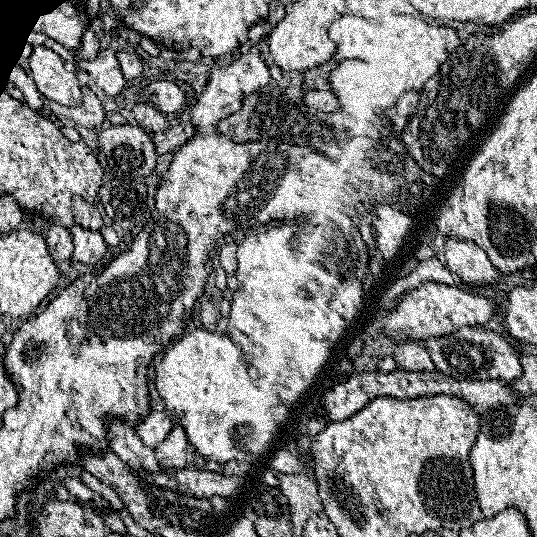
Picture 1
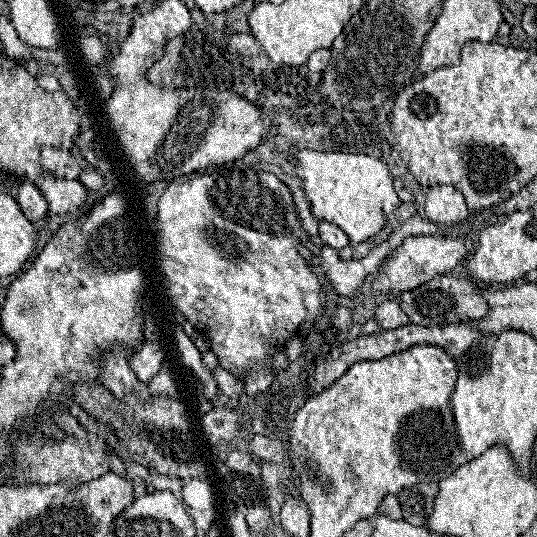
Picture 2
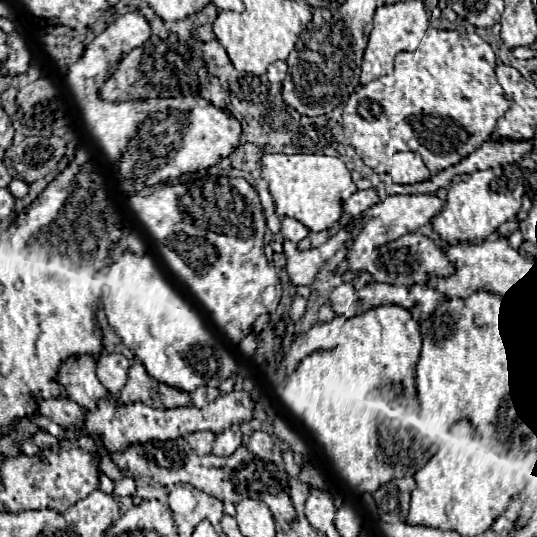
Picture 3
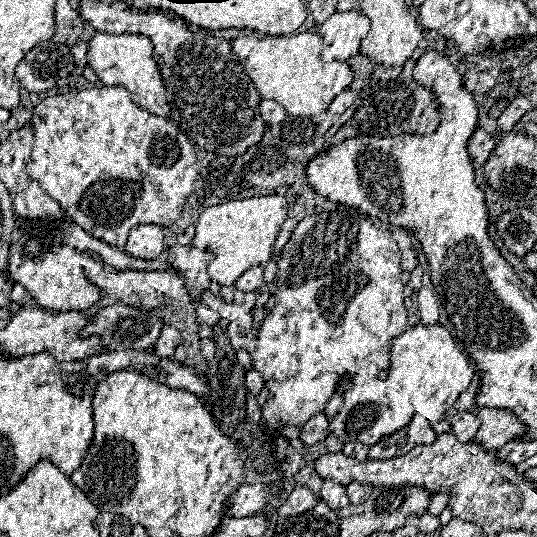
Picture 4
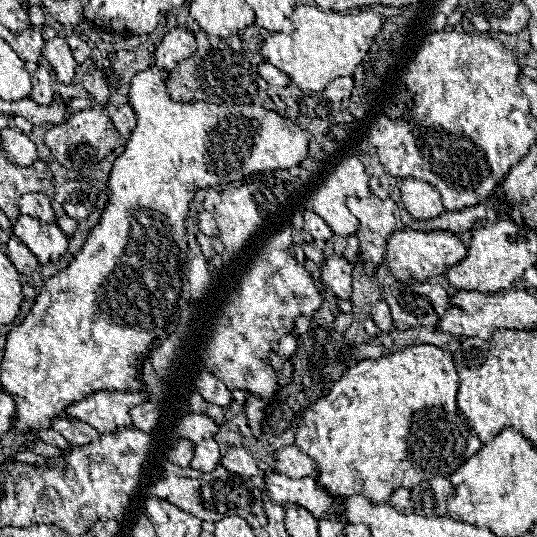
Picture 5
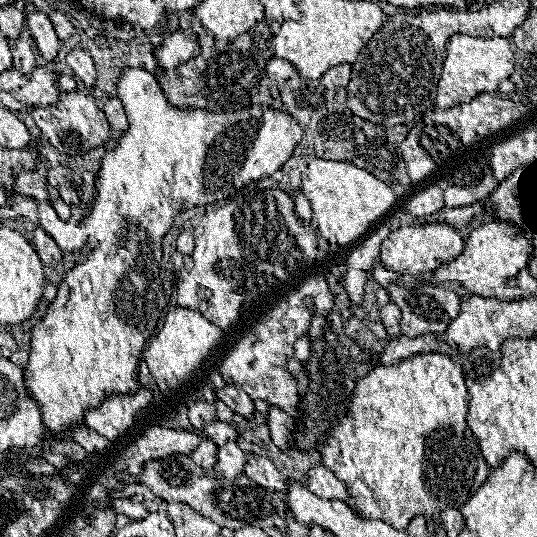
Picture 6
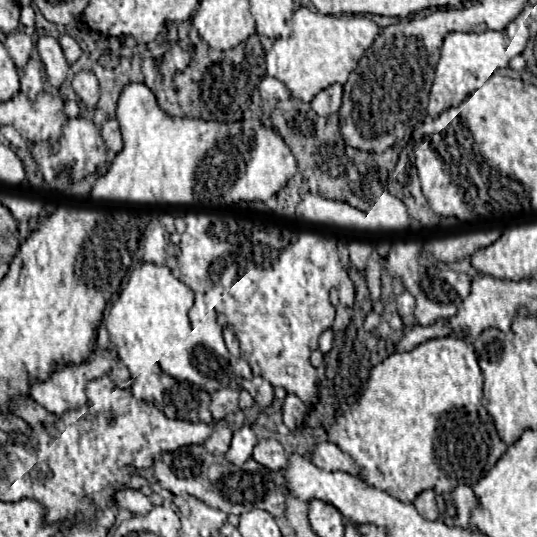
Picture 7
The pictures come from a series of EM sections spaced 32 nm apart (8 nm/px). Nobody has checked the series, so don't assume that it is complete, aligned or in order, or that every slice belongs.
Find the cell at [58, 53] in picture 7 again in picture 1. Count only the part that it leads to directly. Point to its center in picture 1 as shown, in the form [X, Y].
[106, 73]

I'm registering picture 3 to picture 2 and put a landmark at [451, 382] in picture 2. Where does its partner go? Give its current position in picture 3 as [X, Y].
[414, 349]

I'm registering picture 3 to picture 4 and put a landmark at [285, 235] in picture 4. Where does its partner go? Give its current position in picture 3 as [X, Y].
[261, 192]

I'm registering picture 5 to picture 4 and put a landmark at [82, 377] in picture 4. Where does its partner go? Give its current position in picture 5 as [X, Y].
[467, 351]

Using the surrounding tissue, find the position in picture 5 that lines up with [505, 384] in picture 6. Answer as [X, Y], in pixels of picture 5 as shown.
[497, 368]

